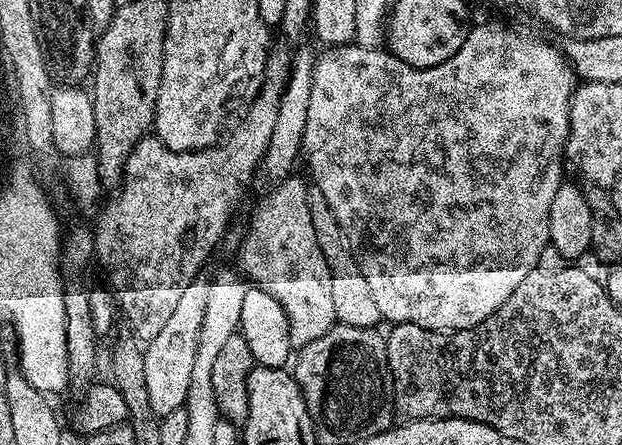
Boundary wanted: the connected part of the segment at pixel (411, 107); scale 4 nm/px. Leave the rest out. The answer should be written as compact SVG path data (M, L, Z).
M477 25L466 32L463 39L463 47L459 47L459 51L455 51L455 55L451 55L451 59L447 59L443 63L439 63L435 67L427 67L420 69L419 67L411 67L411 63L403 63L403 59L399 59L394 53L390 53L388 48L363 47L356 43L348 45L330 45L322 48L316 54L313 63L313 78L311 79L311 95L310 103L307 106L306 126L303 127L302 143L300 152L303 154L303 161L309 164L309 173L313 176L312 184L323 195L323 199L327 199L327 203L331 207L331 211L335 215L335 223L339 223L339 227L345 233L346 238L353 239L357 237L357 245L355 244L355 256L357 266L363 275L363 279L367 279L367 287L371 287L371 296L375 298L375 304L379 307L382 318L389 323L400 323L402 326L416 327L418 330L432 331L434 333L449 333L454 329L470 329L479 323L483 323L483 319L487 319L487 315L491 315L495 311L499 311L499 307L503 307L503 303L511 296L511 291L515 291L515 287L519 287L519 283L523 283L523 279L532 271L538 268L537 260L539 255L543 255L543 251L549 244L549 212L551 211L551 199L555 199L555 191L559 191L559 187L563 184L561 177L561 164L566 164L565 144L569 138L569 108L571 107L571 99L574 91L577 90L579 78L573 72L573 66L565 60L560 48L552 49L545 41L539 38L533 38L529 33L512 33L505 25Z

